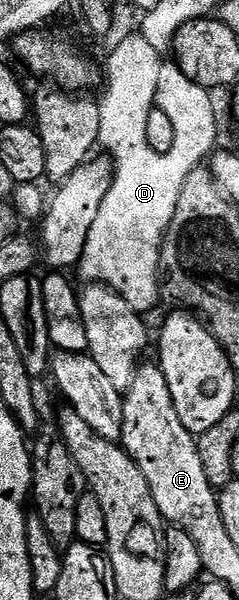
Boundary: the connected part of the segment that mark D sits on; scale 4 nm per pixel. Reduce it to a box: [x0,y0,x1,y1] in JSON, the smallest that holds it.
[77,30,219,314]

